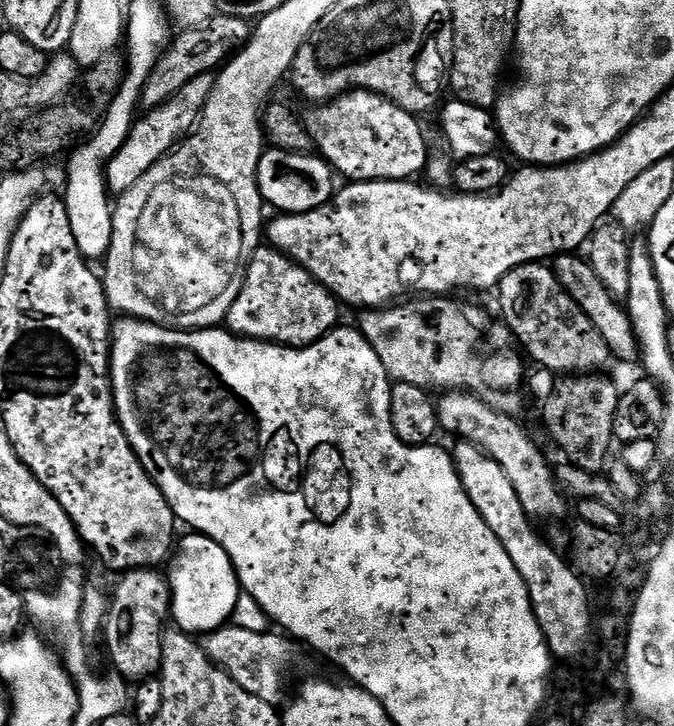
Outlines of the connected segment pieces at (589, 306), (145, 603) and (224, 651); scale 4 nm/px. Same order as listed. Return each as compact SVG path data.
M563 252L561 256L555 257L554 271L558 282L565 288L566 294L578 304L582 313L586 314L590 322L594 324L594 328L605 339L611 355L616 360L639 361L641 359L639 340L635 336L628 309L619 299L612 296L605 283L598 278L590 260L583 255L580 257L580 254L576 252Z
M133 568L119 577L116 593L113 591L108 606L108 617L104 619L102 640L108 643L108 656L112 659L111 667L129 682L151 680L159 673L162 666L162 638L169 623L172 611L172 587L168 576L156 568Z
M225 626L203 637L204 653L216 661L228 676L250 694L271 701L284 688L288 671L296 664L297 641L276 632L255 632L252 628L232 628Z

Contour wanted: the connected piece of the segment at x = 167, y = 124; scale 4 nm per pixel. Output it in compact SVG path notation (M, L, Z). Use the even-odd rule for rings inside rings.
M211 75L199 76L186 82L186 86L178 90L178 94L171 96L162 106L147 109L133 123L128 141L106 165L109 193L119 194L130 190L130 186L134 186L134 182L138 182L138 178L142 178L146 170L150 170L160 159L173 151L199 125L206 102L210 98L212 82Z

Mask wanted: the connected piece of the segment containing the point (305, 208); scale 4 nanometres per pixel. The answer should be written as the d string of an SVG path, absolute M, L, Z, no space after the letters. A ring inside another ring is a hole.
M269 147L261 155L256 167L255 187L260 187L259 199L265 205L273 204L280 214L309 212L318 206L327 204L334 195L332 176L334 169L323 156L302 152L287 152L281 148Z

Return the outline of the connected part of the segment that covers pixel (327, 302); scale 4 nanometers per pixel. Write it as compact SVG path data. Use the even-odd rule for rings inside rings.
M271 246L257 248L242 290L228 311L227 327L241 338L304 348L337 327L342 311L332 291L303 268Z

